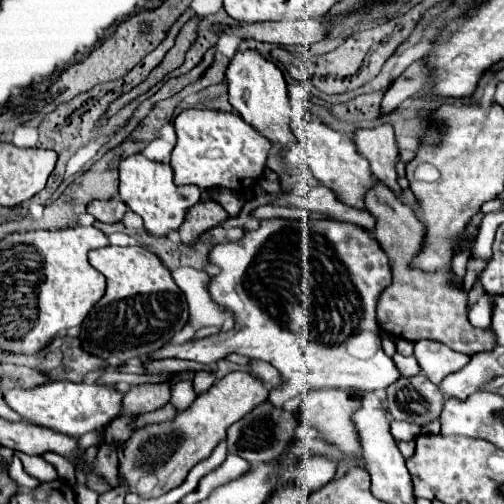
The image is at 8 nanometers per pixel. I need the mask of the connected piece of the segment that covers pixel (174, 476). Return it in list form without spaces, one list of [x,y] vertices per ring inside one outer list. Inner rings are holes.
[[[232,372],[218,380],[208,392],[200,394],[186,410],[178,412],[174,420],[148,424],[142,430],[136,430],[128,442],[118,446],[124,488],[142,498],[158,498],[172,488],[178,488],[188,472],[226,440],[226,430],[266,398],[268,390],[260,380],[246,372]]]

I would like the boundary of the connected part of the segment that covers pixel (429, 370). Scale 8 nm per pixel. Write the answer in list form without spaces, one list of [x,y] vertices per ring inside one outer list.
[[[420,340],[414,346],[414,356],[422,368],[422,374],[432,380],[434,384],[440,384],[448,374],[458,372],[464,368],[470,360],[468,354],[460,354],[456,350],[450,350],[448,346],[432,340]]]

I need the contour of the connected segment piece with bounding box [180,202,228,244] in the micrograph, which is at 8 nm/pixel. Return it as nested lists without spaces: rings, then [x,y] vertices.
[[[198,202],[196,206],[192,206],[192,210],[188,210],[188,218],[180,228],[180,240],[184,244],[194,244],[200,234],[222,224],[226,218],[226,210],[220,208],[216,202]]]

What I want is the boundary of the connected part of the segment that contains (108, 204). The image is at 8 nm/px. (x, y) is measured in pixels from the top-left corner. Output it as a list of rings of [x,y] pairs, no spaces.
[[[96,200],[96,202],[88,204],[88,212],[98,222],[104,222],[104,224],[116,224],[116,222],[120,222],[124,218],[126,210],[128,208],[120,200]]]

